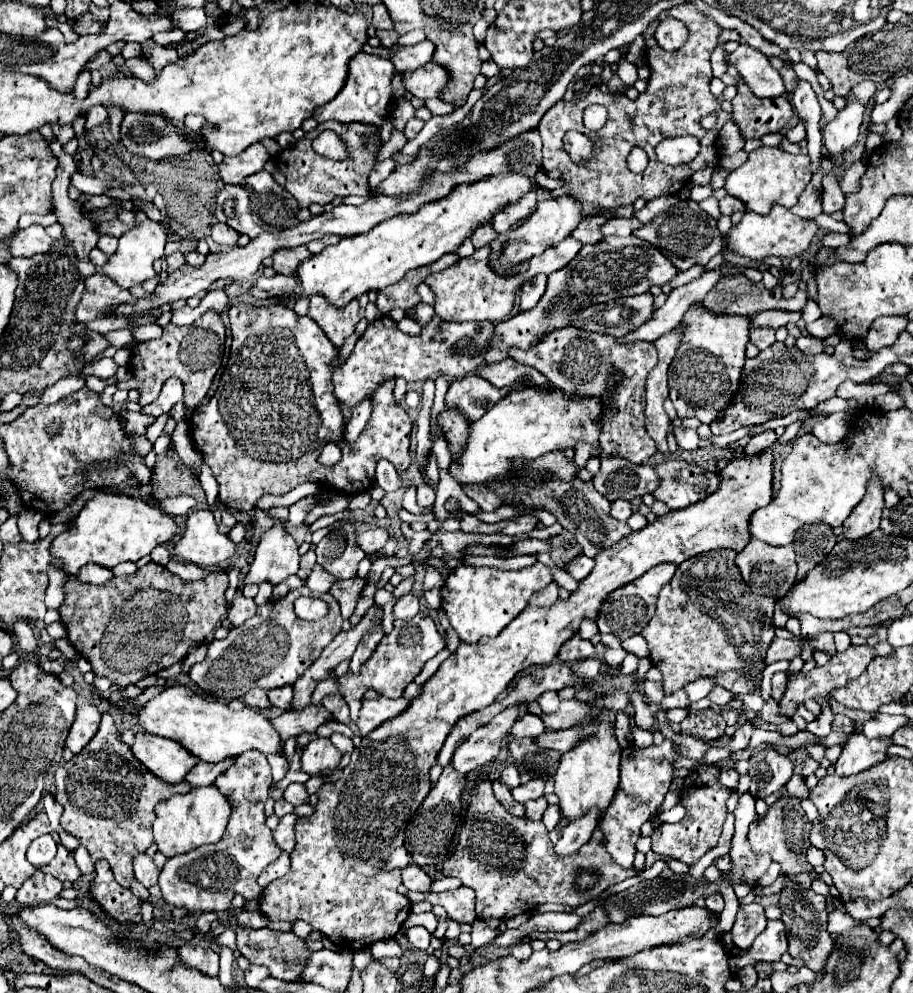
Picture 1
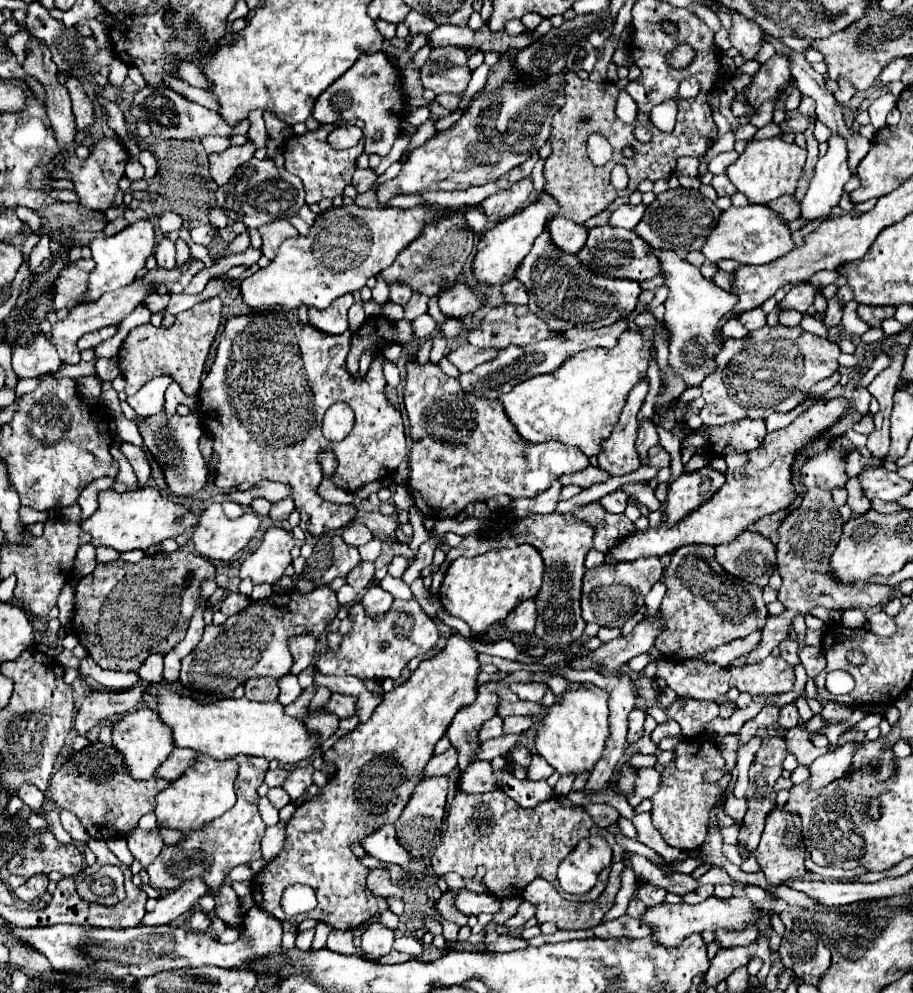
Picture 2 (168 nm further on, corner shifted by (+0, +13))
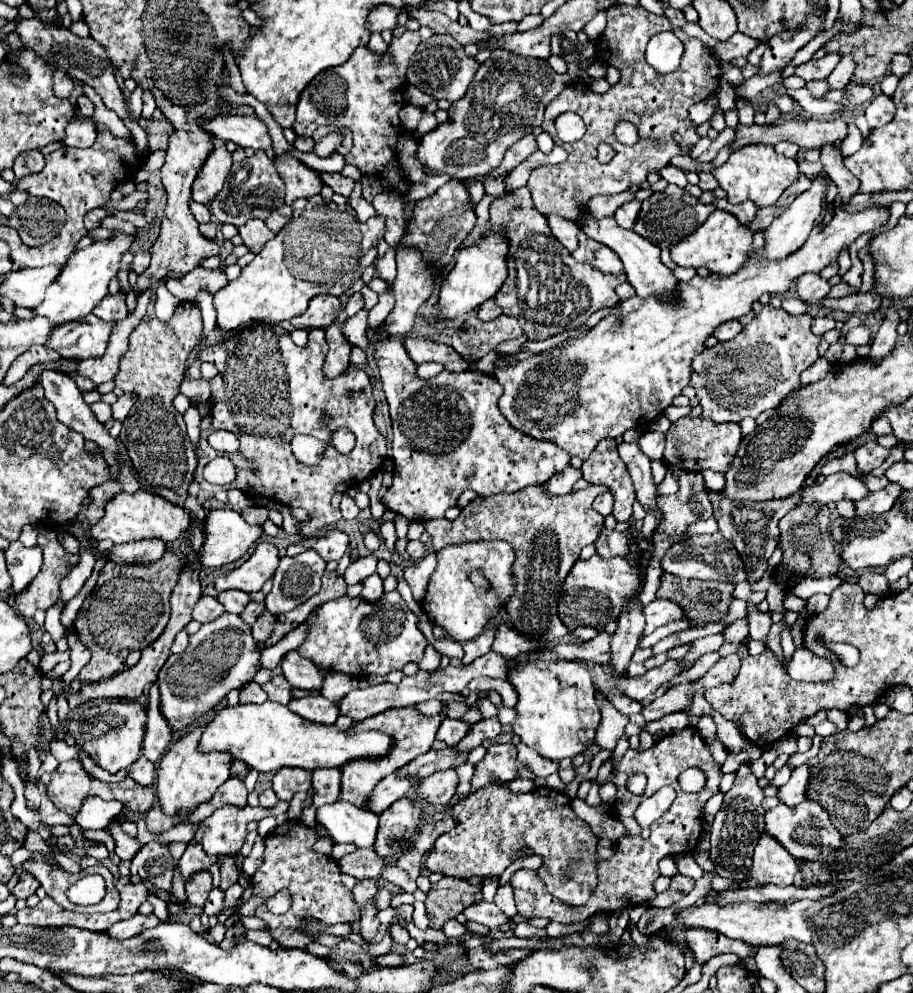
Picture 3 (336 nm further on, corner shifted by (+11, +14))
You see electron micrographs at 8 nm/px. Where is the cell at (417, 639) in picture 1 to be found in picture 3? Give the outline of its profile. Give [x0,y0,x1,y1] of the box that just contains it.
[297,590,427,676]

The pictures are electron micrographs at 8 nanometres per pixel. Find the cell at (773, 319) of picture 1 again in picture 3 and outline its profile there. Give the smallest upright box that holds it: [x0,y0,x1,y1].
[795,274,829,306]

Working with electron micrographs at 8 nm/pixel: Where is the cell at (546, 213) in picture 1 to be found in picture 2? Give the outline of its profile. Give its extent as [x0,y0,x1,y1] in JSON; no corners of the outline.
[472,193,558,285]

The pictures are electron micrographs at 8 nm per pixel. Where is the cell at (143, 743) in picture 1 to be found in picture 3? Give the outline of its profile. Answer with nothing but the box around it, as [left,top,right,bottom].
[69,700,147,774]

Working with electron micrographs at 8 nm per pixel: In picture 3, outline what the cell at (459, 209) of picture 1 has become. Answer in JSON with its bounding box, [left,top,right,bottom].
[215,202,385,330]

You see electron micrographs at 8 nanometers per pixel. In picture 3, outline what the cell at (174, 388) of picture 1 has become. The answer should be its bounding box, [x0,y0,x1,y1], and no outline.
[113,394,135,420]

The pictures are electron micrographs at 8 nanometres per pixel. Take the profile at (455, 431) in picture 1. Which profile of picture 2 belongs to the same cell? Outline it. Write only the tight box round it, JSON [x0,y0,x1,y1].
[404,359,590,519]

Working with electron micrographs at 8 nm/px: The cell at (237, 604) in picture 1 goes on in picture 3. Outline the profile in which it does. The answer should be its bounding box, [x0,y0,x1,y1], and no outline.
[193,596,225,624]

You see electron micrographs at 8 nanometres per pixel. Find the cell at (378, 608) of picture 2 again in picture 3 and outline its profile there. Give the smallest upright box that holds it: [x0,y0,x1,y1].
[361,574,383,602]

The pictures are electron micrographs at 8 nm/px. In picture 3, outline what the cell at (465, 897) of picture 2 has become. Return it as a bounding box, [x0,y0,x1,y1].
[463,902,509,928]

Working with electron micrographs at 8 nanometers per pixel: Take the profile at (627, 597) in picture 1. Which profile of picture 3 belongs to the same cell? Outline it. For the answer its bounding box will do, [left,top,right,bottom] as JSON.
[559,554,643,630]

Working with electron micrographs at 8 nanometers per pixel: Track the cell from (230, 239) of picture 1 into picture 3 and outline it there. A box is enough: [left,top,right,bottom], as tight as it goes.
[189,202,211,224]

